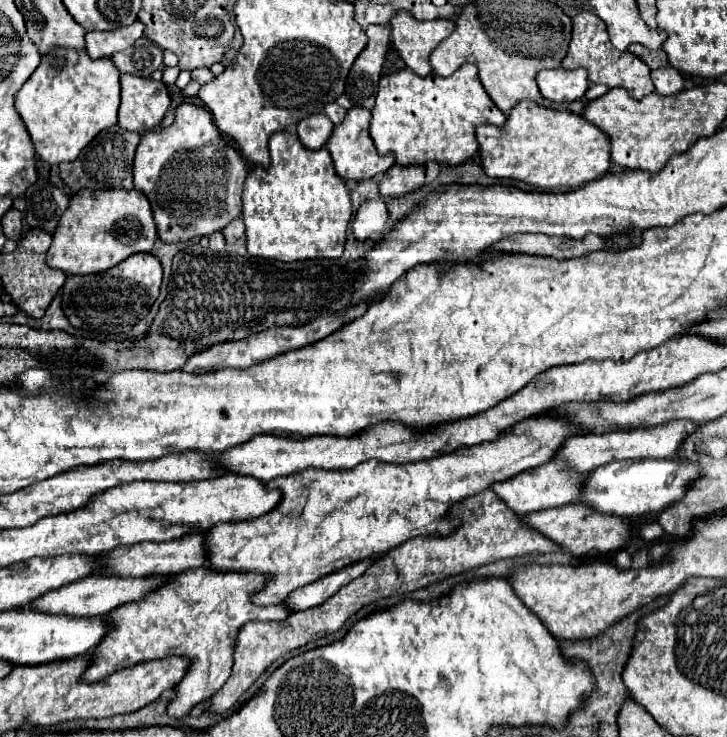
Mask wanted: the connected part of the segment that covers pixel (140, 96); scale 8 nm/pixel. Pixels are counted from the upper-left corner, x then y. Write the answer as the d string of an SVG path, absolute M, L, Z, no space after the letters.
M122 74L120 88L122 88L122 102L118 112L120 128L146 132L162 122L170 106L170 96L162 82Z

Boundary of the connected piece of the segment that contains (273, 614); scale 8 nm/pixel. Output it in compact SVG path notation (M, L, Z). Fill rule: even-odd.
M208 566L170 576L164 586L144 600L124 604L108 614L110 632L96 646L94 662L84 672L84 678L96 682L144 660L172 654L190 656L194 664L180 686L176 686L176 698L168 706L168 714L174 718L188 714L192 706L216 694L228 680L234 664L236 634L246 622L282 622L290 616L286 602L272 606L256 606L252 602L252 596L264 588L266 580L266 574L260 572L214 572Z

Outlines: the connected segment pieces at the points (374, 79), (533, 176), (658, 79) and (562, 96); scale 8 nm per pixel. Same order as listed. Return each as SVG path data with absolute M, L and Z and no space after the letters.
M368 26L368 44L356 58L348 82L346 82L346 96L362 108L372 110L376 92L378 92L378 80L384 64L384 56L388 50L390 40L390 26Z
M524 100L512 108L504 126L476 126L482 170L492 178L522 180L534 188L578 188L608 172L608 138L578 114Z
M672 66L654 70L652 72L652 82L656 86L656 92L662 94L662 96L678 94L684 88L684 76L676 68L672 68Z
M584 68L540 70L536 76L536 82L538 82L542 96L550 102L556 102L556 104L580 100L590 86L588 72Z

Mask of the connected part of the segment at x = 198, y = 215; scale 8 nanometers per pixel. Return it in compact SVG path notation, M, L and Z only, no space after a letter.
M188 102L176 106L172 126L142 136L134 158L134 188L150 200L158 238L166 244L224 230L242 212L240 194L246 176L246 160L218 132L212 114Z

